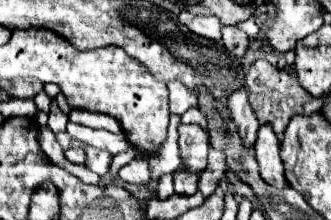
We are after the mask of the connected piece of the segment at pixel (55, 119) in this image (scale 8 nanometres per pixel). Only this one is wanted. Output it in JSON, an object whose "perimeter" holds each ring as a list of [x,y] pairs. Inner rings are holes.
{"perimeter":[[[52,100],[52,108],[50,108],[50,118],[48,118],[48,126],[54,130],[54,134],[60,134],[60,132],[66,132],[66,122],[68,122],[68,116],[58,108],[56,100]]]}

